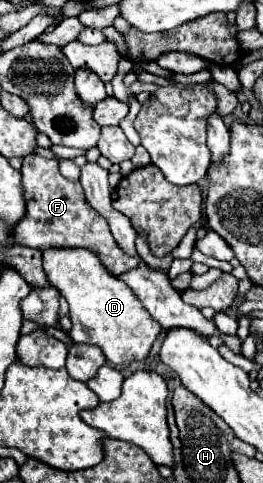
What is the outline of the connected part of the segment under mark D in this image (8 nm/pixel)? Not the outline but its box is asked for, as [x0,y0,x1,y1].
[42,247,163,365]

